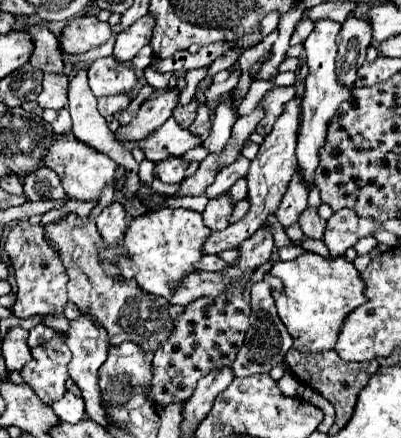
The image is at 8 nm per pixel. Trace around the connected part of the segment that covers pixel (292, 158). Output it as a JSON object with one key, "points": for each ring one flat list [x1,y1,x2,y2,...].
{"points":[[296,96,294,100,290,100,284,106,284,112,278,116,278,120,274,122,272,132,264,138,264,144,260,146,254,162,250,164,250,170,246,174,248,180,248,200,250,200,250,212,236,224,230,224,226,230,220,232,212,232,212,236,204,242,204,254,216,254,228,248,236,248,242,240,246,240,248,236,252,236,258,228,262,228,266,216,270,212,276,212,290,178,296,172,296,120,300,120,300,96]]}

